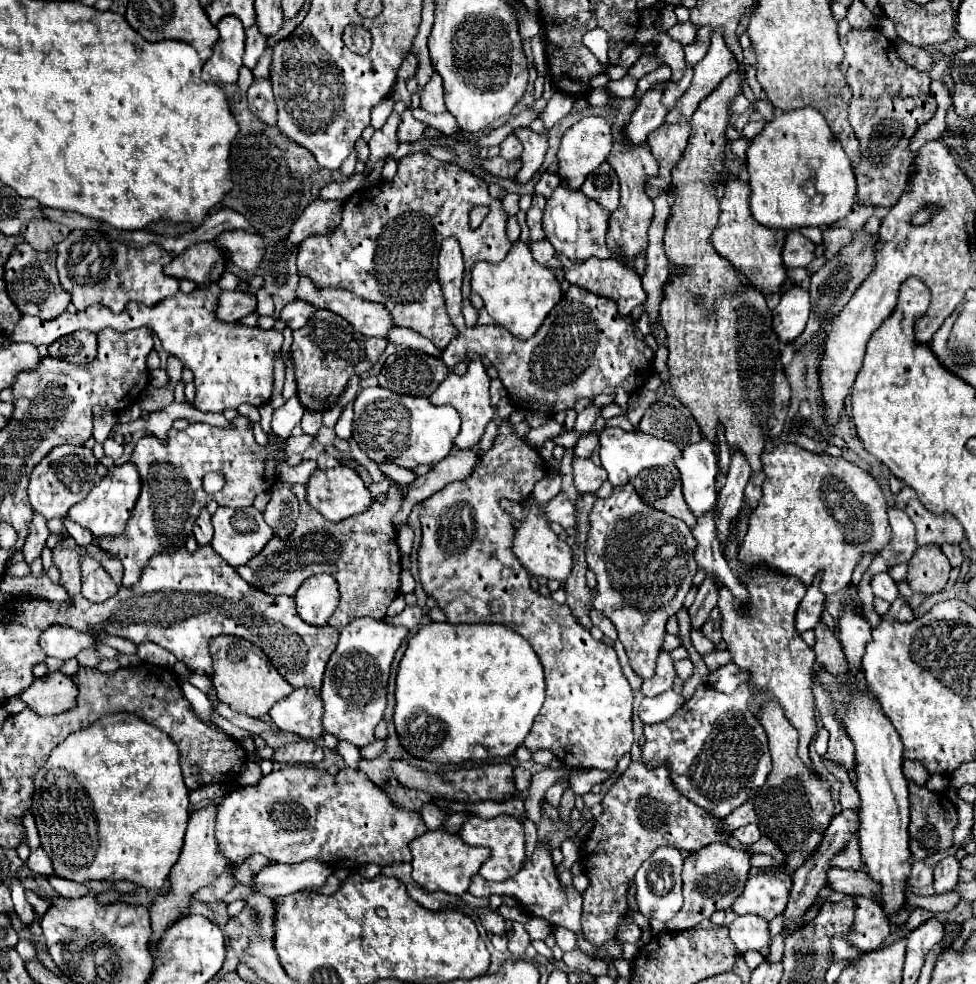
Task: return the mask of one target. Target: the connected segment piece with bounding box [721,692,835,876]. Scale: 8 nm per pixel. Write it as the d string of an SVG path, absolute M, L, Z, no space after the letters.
M753 694L755 704L759 708L757 718L763 724L767 736L769 736L769 752L773 758L773 770L765 782L765 786L749 798L743 806L739 806L735 812L731 812L727 818L721 820L721 832L731 832L739 826L745 826L749 822L757 824L761 834L771 838L783 852L785 852L785 874L793 874L819 846L825 828L829 826L833 818L833 798L831 788L821 778L813 776L807 766L797 756L797 730L787 722L781 706L777 702L769 702L767 694Z

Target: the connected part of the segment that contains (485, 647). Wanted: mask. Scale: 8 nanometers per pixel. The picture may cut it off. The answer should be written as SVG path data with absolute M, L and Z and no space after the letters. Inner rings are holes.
M441 622L441 624L427 624L421 626L421 630L409 640L409 646L405 650L405 656L399 662L397 668L397 688L395 688L395 710L393 710L393 724L395 730L399 734L399 742L401 746L415 758L427 760L427 762L439 762L439 764L459 764L459 762L467 762L467 760L487 760L491 756L493 748L503 748L503 758L513 754L517 750L517 746L523 744L525 736L529 734L533 720L537 716L537 712L541 710L545 700L545 682L543 682L543 666L537 658L537 654L533 652L531 644L521 638L517 632L513 632L511 628L505 628L501 624L449 624L449 622Z

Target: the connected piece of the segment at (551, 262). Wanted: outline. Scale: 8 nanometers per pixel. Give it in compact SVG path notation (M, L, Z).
M549 240L531 242L531 244L529 244L529 250L531 250L533 258L535 258L541 266L547 266L547 268L553 268L553 270L559 268L559 260L555 258L555 250L553 250L553 244L551 244Z

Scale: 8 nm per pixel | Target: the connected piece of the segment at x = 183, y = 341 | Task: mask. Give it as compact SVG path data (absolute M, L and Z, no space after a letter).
M207 288L201 290L193 290L191 294L183 294L177 292L173 298L165 298L163 302L159 302L153 308L147 308L145 304L137 304L137 302L129 302L127 308L121 314L113 314L109 308L101 306L101 304L93 304L83 312L63 312L61 316L53 318L53 320L41 320L41 318L33 318L33 316L21 316L21 320L17 322L13 334L9 336L9 340L13 342L31 342L33 346L51 346L55 340L73 334L77 330L91 330L91 332L99 332L103 328L113 328L119 332L127 332L133 328L141 328L141 326L149 326L159 340L163 342L163 348L177 356L183 366L191 368L195 374L195 388L197 388L197 396L193 400L193 406L201 412L225 412L229 408L239 408L241 404L253 404L253 406L263 406L269 402L271 394L273 394L273 358L275 352L283 346L283 334L275 328L271 330L261 330L261 328L249 328L249 326L239 326L239 324L225 324L225 322L217 322L215 320L215 308L217 308L217 296L213 292L209 292Z

